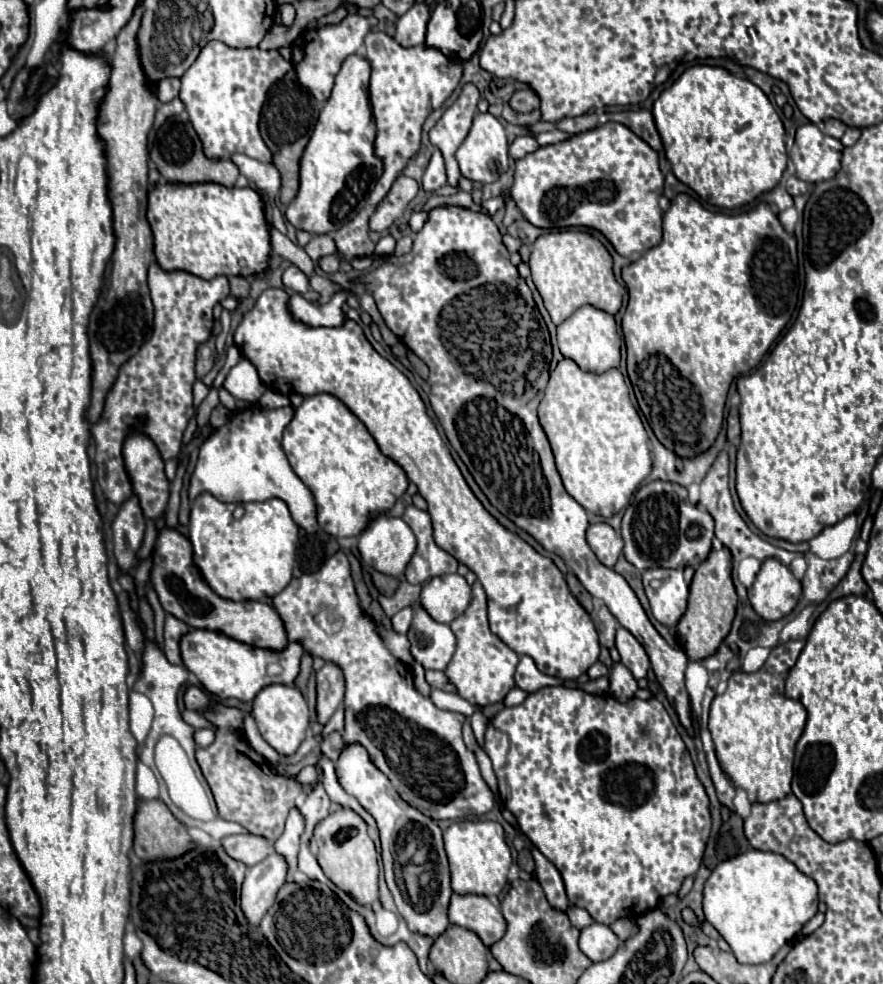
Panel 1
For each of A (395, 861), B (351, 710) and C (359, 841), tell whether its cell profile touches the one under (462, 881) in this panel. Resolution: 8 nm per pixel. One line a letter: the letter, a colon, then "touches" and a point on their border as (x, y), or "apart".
A: touches (447, 861)
B: touches (461, 818)
C: apart

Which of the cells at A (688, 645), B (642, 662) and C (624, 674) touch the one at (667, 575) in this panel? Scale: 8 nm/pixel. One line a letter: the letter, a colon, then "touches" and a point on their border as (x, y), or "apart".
A: touches (686, 607)
B: apart
C: apart

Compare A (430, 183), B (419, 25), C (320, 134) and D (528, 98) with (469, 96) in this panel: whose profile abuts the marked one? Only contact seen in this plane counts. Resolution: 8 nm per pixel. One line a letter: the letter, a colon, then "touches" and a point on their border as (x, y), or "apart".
A: touches (444, 163)
B: apart
C: apart
D: apart

